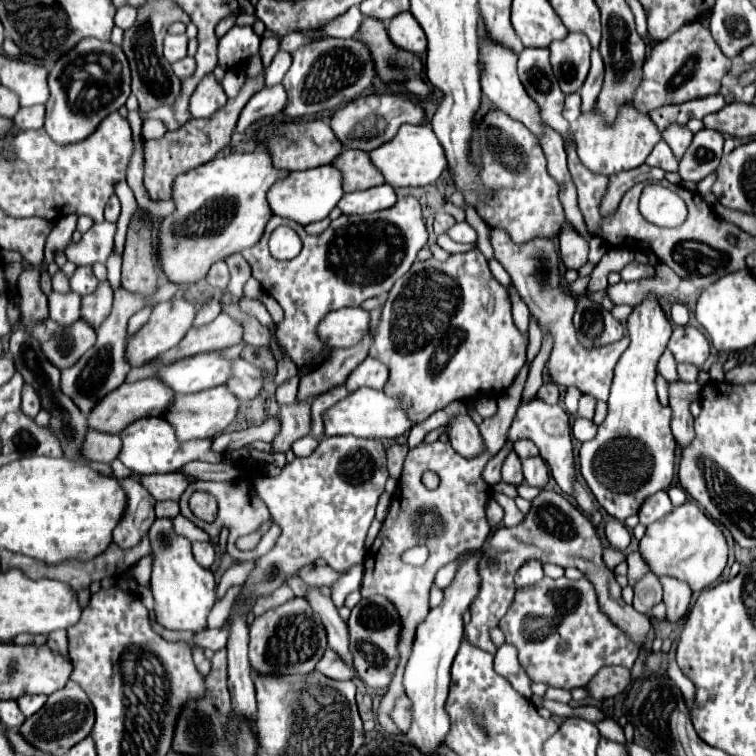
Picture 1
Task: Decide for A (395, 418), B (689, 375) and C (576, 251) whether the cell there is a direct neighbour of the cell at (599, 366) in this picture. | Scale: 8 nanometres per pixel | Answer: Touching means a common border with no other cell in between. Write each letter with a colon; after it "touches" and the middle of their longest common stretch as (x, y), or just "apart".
A: apart
B: apart
C: touches (559, 255)

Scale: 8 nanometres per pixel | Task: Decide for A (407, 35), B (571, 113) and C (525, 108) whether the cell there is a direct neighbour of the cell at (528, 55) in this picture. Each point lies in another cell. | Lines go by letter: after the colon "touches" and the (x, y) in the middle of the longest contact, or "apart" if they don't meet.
A: apart
B: touches (562, 110)
C: touches (529, 93)

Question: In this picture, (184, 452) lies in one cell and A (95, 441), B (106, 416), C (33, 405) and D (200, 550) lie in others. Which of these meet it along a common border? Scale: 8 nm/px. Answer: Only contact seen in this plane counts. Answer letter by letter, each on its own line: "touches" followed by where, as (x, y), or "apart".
A: touches (120, 446)
B: touches (138, 418)
C: apart
D: apart

